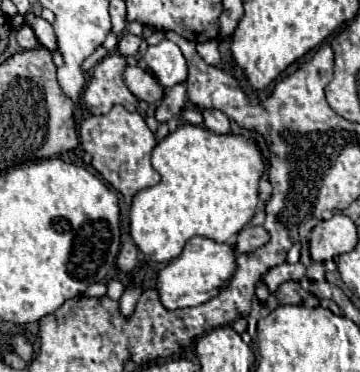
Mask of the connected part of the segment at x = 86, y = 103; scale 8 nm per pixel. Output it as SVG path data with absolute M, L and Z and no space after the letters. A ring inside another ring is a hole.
M119 53L105 57L97 63L93 79L81 95L83 107L93 115L105 115L113 105L123 105L127 111L135 111L139 101L123 83L126 58Z

